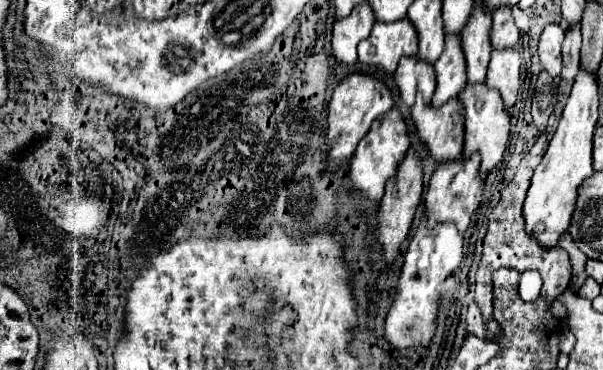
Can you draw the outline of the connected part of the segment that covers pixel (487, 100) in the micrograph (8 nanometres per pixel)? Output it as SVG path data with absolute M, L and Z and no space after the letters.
M466 84L466 88L458 96L462 108L464 108L464 150L462 158L470 158L472 154L480 154L480 174L486 176L500 160L508 144L508 132L510 132L510 118L504 110L502 98L496 90L488 88L486 84Z

